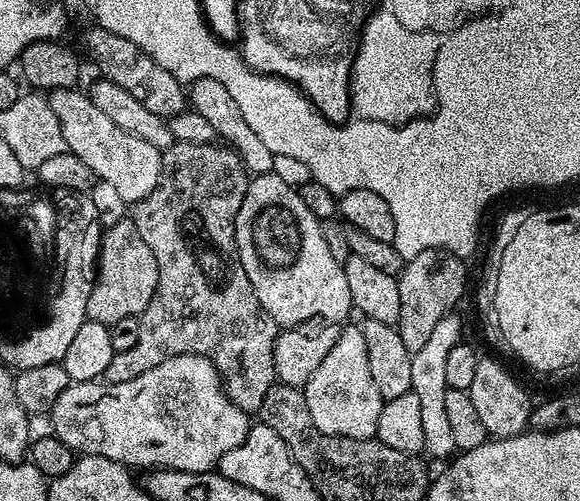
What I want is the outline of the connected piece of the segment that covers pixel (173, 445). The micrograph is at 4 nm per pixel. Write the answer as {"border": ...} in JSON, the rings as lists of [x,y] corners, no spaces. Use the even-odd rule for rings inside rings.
{"border":[[[174,353],[163,359],[159,367],[143,371],[135,379],[106,383],[104,380],[75,381],[55,399],[51,410],[52,436],[59,438],[74,454],[87,457],[106,457],[126,467],[138,465],[141,471],[150,469],[178,469],[208,473],[220,466],[223,455],[243,439],[251,428],[250,414],[244,413],[225,394],[225,386],[217,369],[206,357],[198,353]]]}

